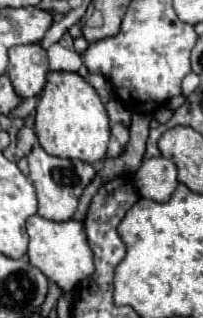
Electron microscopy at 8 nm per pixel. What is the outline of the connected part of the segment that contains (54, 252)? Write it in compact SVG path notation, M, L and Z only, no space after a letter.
M32 215L28 219L26 231L30 235L30 245L28 245L28 259L34 267L38 267L50 281L58 283L64 291L74 289L80 281L88 279L94 273L94 261L92 253L86 241L84 233L84 223L76 219L68 219L62 223L44 219L40 215Z

